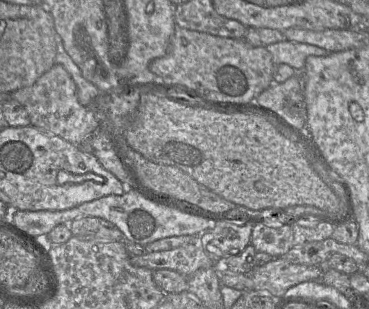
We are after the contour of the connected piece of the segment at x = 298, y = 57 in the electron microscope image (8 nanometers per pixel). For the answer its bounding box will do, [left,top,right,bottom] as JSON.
[265,40,327,72]

